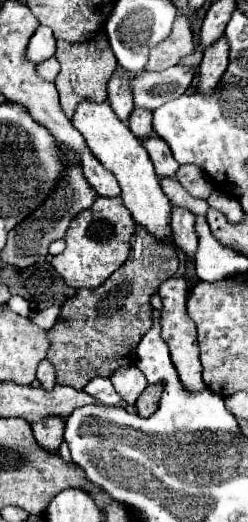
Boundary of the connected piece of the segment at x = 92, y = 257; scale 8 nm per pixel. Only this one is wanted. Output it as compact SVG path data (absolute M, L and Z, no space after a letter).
M97 197L95 203L81 211L75 221L71 221L67 235L65 235L65 251L55 255L51 265L55 271L65 279L69 287L75 289L95 289L99 287L113 271L117 271L131 249L131 235L135 231L135 221L129 209L123 205L121 197Z

